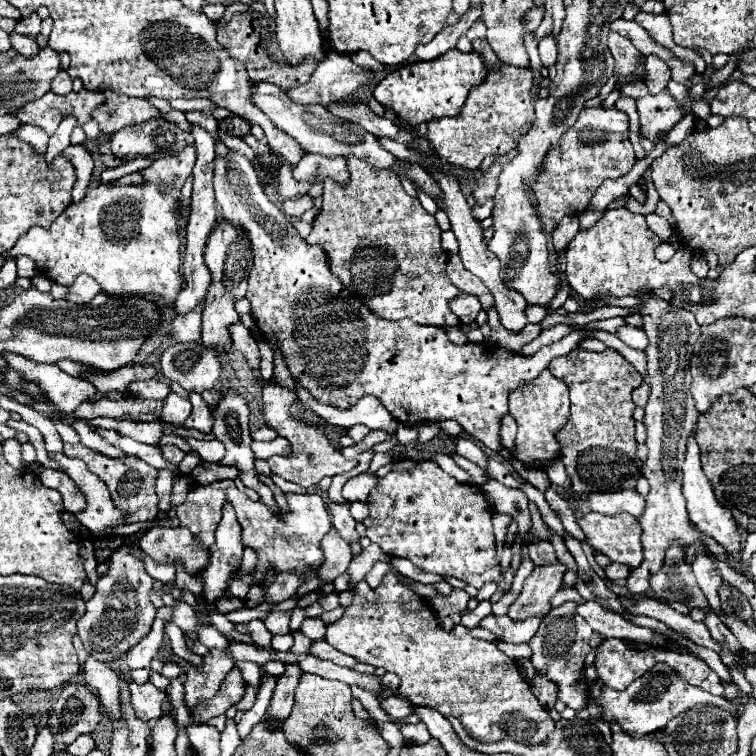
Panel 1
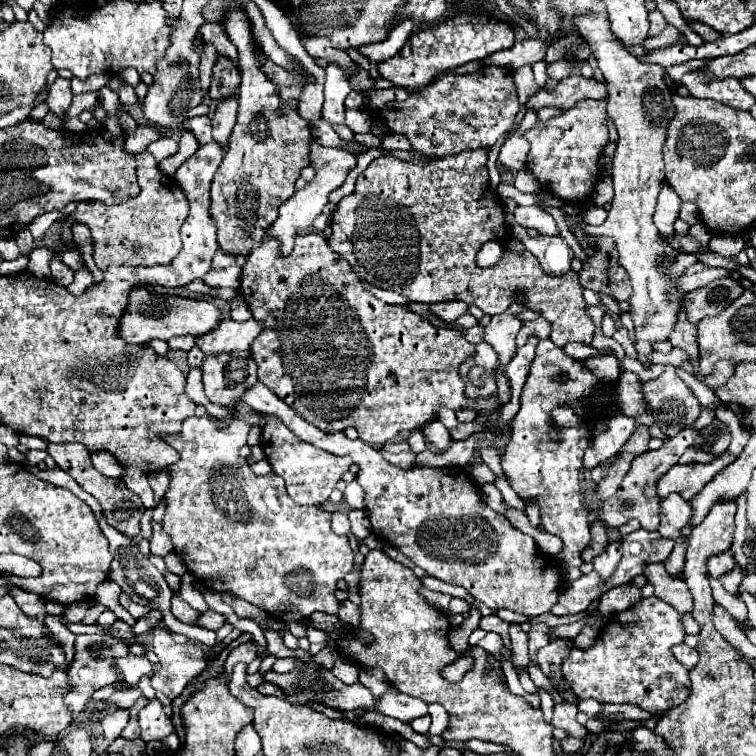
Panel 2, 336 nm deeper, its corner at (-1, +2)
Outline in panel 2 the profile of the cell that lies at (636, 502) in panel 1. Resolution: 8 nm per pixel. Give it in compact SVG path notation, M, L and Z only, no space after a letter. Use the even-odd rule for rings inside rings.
M723 452L709 464L675 464L671 466L659 480L657 480L657 496L663 500L671 492L679 492L683 500L691 500L697 492L703 490L703 486L713 480L725 466L729 466L735 460L735 456Z

